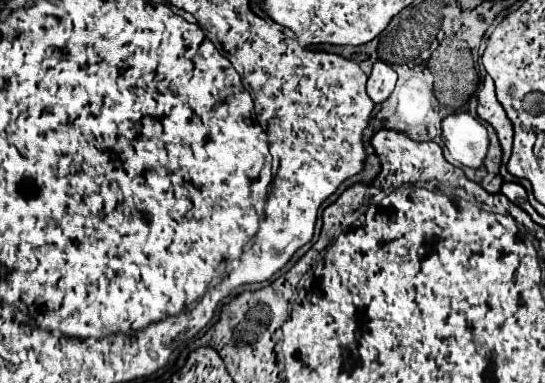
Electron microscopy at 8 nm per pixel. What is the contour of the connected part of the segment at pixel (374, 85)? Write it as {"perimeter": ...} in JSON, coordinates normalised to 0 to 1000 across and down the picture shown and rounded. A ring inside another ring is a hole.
{"perimeter":[[[692,159],[684,170],[684,185],[681,185],[677,211],[673,211],[673,248],[688,269],[699,269],[717,248],[721,227],[725,227],[725,211],[728,211],[728,191],[717,180],[717,170],[710,170],[703,159]]]}

